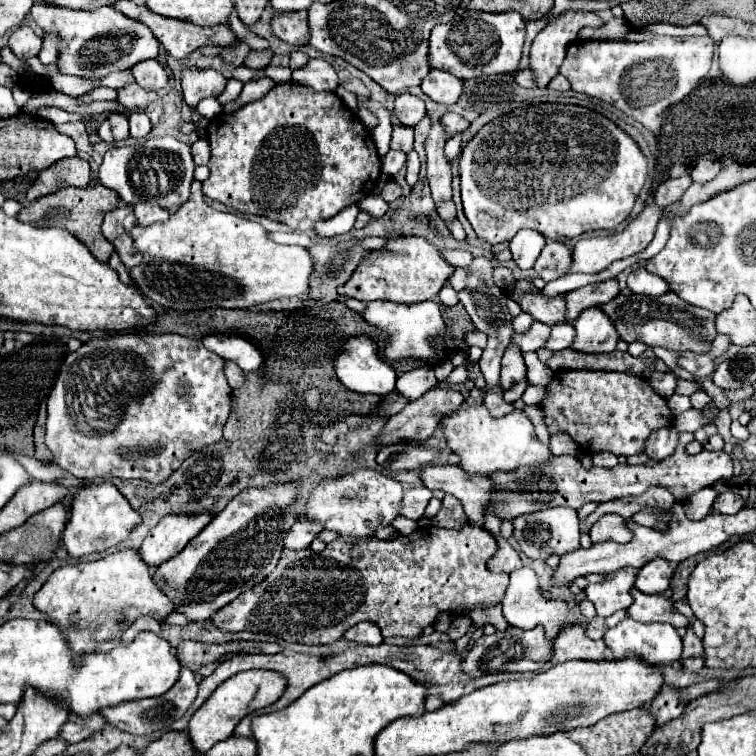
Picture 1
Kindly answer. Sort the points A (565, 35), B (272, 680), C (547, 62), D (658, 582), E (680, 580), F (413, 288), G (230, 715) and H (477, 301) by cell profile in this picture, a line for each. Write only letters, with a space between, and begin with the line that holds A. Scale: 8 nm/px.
A C
B G
D
E
F
H

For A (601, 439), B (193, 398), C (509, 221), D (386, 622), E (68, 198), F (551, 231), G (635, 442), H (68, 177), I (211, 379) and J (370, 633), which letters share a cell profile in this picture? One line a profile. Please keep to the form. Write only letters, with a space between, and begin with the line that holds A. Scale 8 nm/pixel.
A G
B I
C F
D
E
H
J

